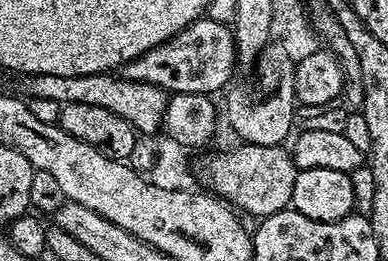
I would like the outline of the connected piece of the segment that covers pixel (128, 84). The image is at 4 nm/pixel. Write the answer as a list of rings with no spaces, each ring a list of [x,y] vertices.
[[[94,73],[78,77],[58,77],[57,75],[23,76],[23,94],[28,97],[66,103],[85,103],[98,105],[102,109],[110,109],[110,113],[118,113],[122,121],[130,121],[133,129],[141,135],[153,135],[163,128],[164,115],[167,113],[169,92],[158,85],[150,85],[142,81],[130,81],[116,73]]]

